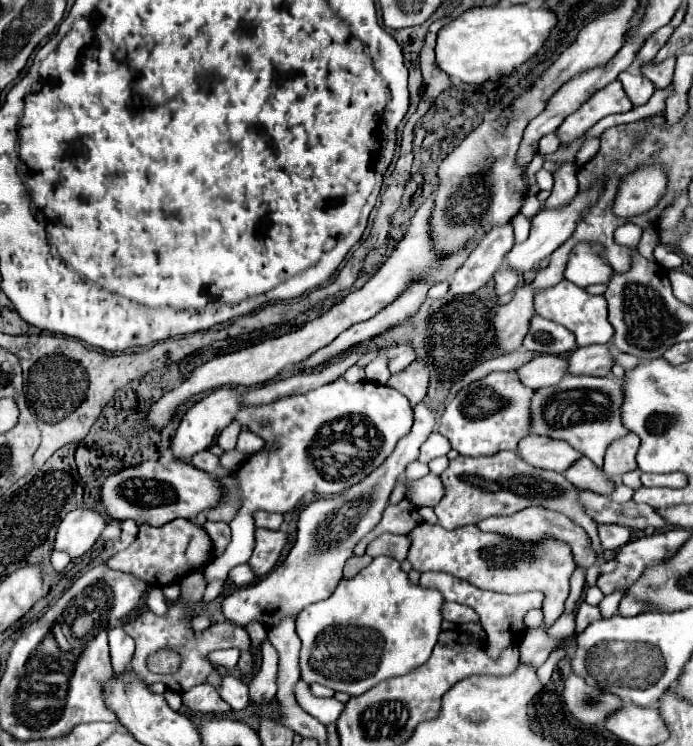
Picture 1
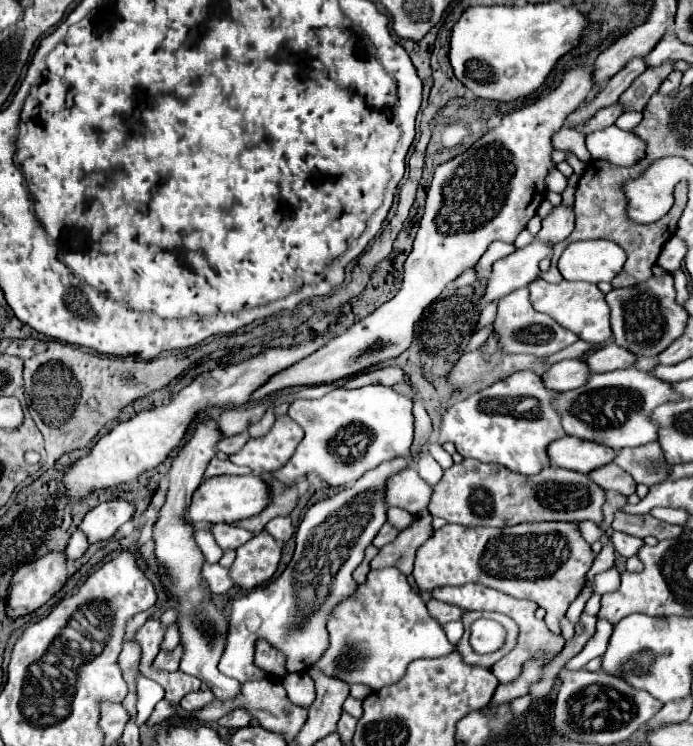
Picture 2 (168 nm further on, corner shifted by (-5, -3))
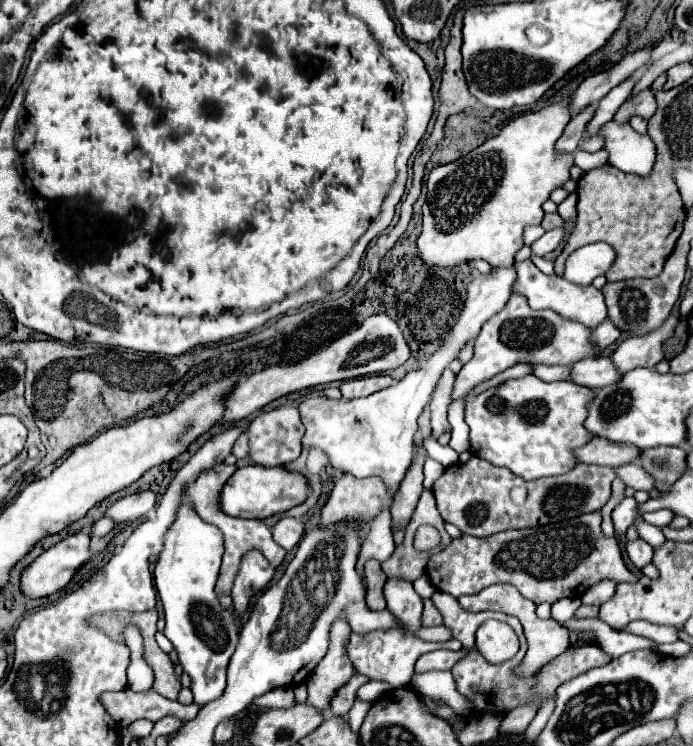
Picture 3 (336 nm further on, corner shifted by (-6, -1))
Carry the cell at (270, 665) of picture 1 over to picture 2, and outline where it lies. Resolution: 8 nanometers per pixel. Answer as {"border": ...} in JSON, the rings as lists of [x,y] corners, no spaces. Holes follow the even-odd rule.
{"border":[[[234,708],[232,712],[228,712],[226,716],[222,716],[218,720],[220,726],[226,726],[226,728],[242,728],[242,726],[248,726],[252,722],[252,714],[244,708]]]}

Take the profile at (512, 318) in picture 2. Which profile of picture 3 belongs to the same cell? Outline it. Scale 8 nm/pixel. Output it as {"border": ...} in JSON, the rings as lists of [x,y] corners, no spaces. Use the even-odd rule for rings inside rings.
{"border":[[[513,294],[507,300],[505,308],[483,326],[479,338],[475,340],[475,356],[457,374],[451,396],[453,400],[465,398],[475,386],[491,380],[499,372],[519,362],[547,364],[547,366],[555,366],[555,364],[571,366],[589,356],[597,356],[595,344],[591,342],[591,328],[583,326],[581,322],[567,320],[553,310],[531,310],[525,296]]]}

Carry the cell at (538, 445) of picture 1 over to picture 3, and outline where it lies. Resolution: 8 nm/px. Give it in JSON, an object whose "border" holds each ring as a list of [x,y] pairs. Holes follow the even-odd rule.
{"border":[[[593,438],[589,444],[575,450],[575,454],[577,454],[577,460],[585,462],[585,464],[619,468],[623,464],[637,462],[637,458],[641,456],[641,450],[631,444],[615,444],[611,440]]]}

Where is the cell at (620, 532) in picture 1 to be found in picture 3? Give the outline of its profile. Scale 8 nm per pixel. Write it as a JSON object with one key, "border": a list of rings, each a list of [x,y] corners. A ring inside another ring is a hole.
{"border":[[[641,538],[635,542],[627,542],[627,554],[629,554],[631,562],[635,564],[635,568],[639,568],[639,570],[653,560],[653,548]]]}

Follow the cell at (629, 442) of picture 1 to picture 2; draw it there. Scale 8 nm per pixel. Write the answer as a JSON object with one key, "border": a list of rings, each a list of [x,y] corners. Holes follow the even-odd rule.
{"border":[[[648,442],[644,446],[618,450],[614,464],[626,470],[636,480],[636,484],[646,484],[646,486],[664,482],[670,470],[670,466],[662,458],[658,442]]]}

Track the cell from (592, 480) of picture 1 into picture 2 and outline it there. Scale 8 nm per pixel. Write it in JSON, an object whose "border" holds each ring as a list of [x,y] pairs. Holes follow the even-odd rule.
{"border":[[[612,462],[592,470],[588,476],[606,492],[616,492],[622,496],[630,496],[636,492],[636,482],[630,478],[630,474],[626,474]]]}

